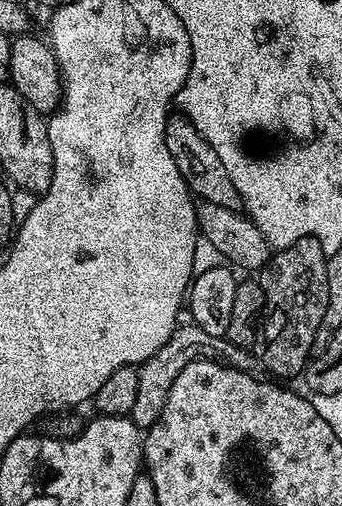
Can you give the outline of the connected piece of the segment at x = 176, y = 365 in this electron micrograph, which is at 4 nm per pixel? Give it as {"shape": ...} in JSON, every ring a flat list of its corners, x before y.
{"shape":[[196,323,175,327,168,342,164,342,164,346,160,346,160,350,156,350,156,354,152,354,152,358,145,360,138,368,140,386,136,389,136,402,133,403,129,414,134,425,140,430,148,430,154,425,164,410,164,402,168,398,168,390,172,390,172,382,176,382,180,370,184,370,188,362,193,360,225,361,229,345,230,341,225,336,208,334,208,330,200,330,200,326]]}

